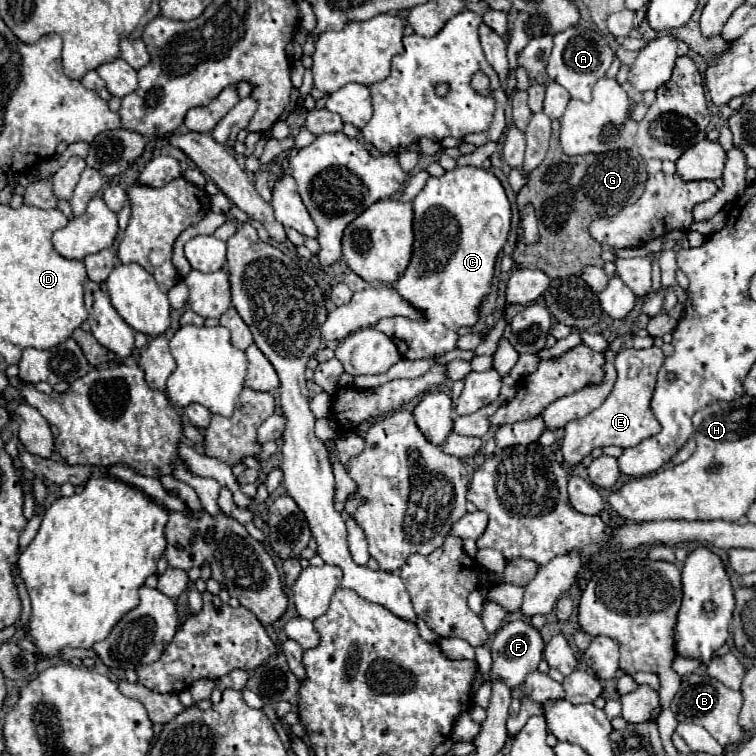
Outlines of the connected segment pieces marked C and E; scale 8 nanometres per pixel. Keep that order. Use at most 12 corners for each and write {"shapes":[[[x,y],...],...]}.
{"shapes":[[[481,167],[429,177],[393,287],[425,321],[377,329],[405,359],[456,349],[511,229]],[[655,345],[615,357],[605,403],[567,423],[561,453],[627,449],[661,431],[649,411],[665,355]]]}

